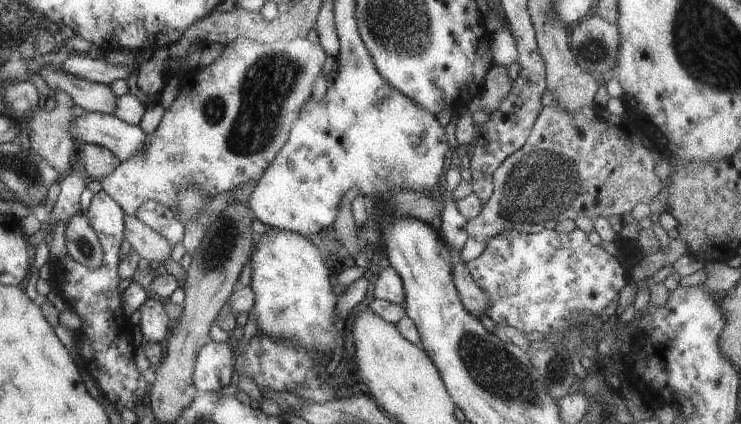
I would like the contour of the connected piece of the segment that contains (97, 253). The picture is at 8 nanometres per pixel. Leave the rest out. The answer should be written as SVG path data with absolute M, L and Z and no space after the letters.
M84 215L69 218L64 236L67 252L75 261L90 270L96 270L102 264L101 242Z

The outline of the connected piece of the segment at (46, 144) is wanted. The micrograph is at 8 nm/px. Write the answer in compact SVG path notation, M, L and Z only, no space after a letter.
M59 91L55 94L57 107L48 112L43 105L36 107L35 112L28 120L28 132L30 137L30 146L48 164L55 168L60 176L64 177L70 173L70 155L78 150L78 142L71 136L71 128L74 117L71 113L71 108L74 106L72 97L64 91Z

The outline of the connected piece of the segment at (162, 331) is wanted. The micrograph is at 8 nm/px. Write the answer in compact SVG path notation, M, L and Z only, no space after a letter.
M146 299L142 306L139 327L144 336L144 341L159 343L166 338L171 318L165 306L154 299Z

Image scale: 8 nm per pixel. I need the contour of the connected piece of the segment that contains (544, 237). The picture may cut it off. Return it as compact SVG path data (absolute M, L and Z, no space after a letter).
M578 228L574 229L571 234L561 233L556 229L544 229L538 233L521 233L517 230L504 231L496 236L487 240L486 249L477 258L467 262L466 270L471 274L471 277L475 280L480 289L486 291L488 298L491 300L491 305L485 312L497 325L508 325L521 330L525 334L530 334L537 330L540 334L552 334L552 332L558 332L563 330L564 323L568 316L574 312L589 311L590 313L596 313L602 316L602 320L606 322L610 316L616 315L618 308L618 299L620 298L620 290L626 286L626 272L620 265L617 256L610 255L601 246L592 245L588 241L588 233Z

